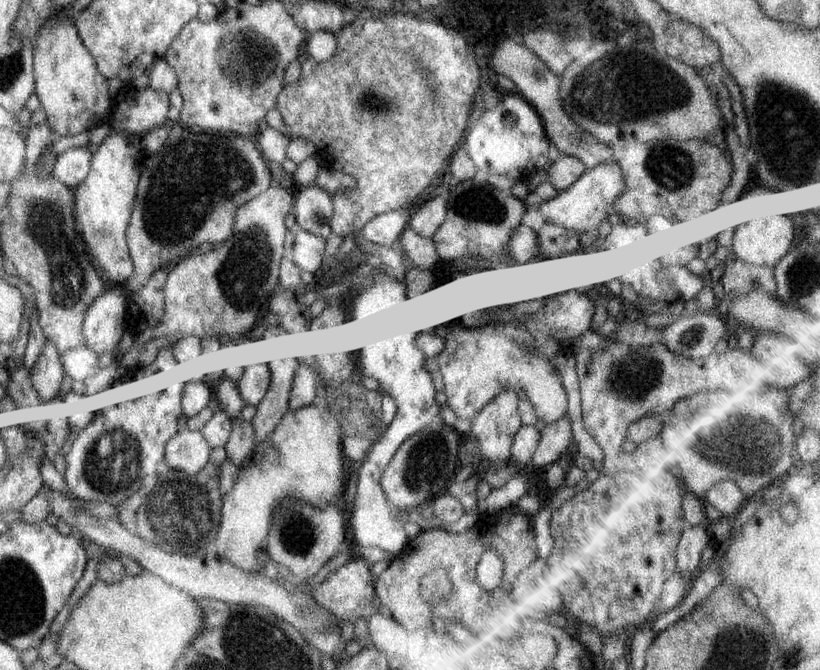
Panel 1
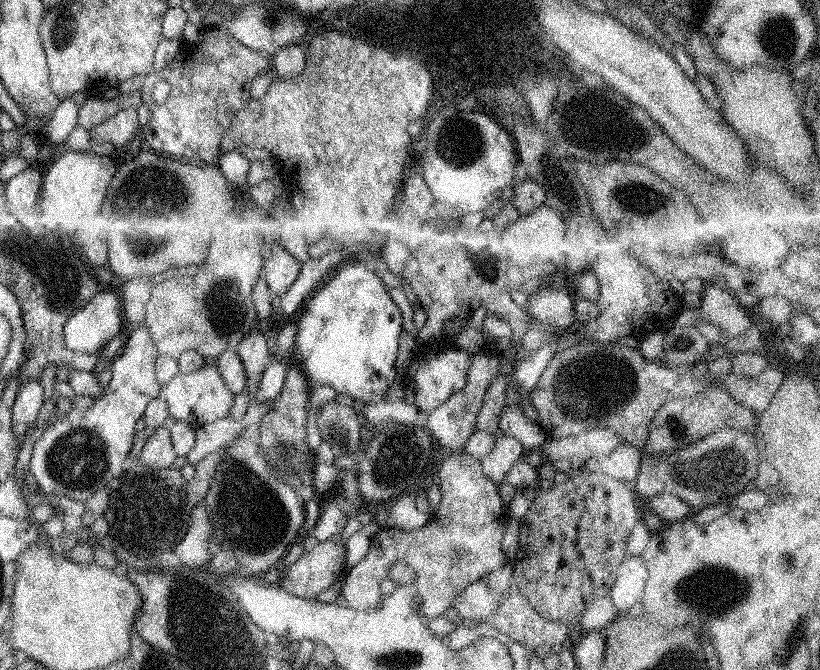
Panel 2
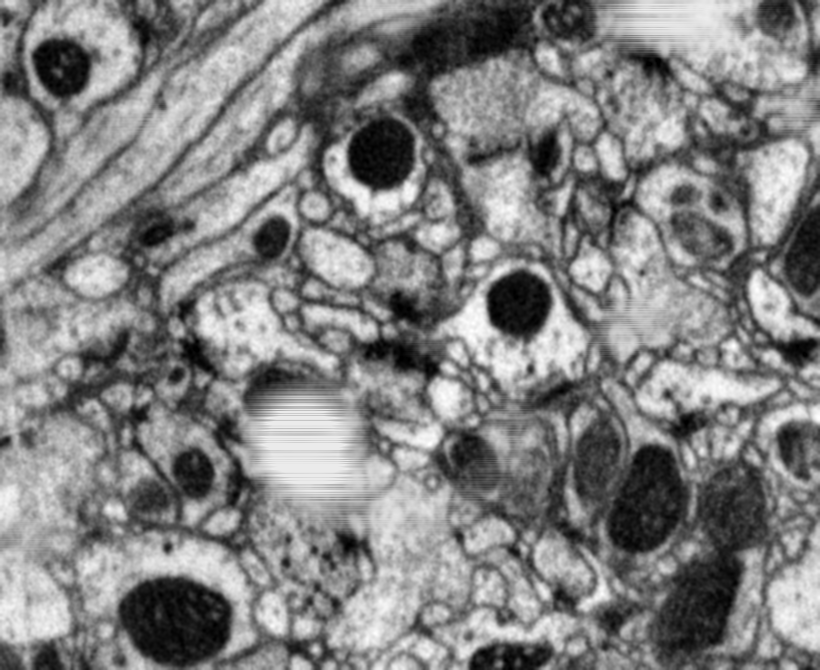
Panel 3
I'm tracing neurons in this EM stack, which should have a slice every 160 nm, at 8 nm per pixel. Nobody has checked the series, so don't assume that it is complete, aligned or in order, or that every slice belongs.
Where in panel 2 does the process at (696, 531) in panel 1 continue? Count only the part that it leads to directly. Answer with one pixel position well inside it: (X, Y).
(630, 577)

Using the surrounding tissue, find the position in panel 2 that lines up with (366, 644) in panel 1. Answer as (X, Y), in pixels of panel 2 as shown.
(330, 637)

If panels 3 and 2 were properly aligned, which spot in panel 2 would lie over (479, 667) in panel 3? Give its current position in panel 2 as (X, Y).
(406, 660)

